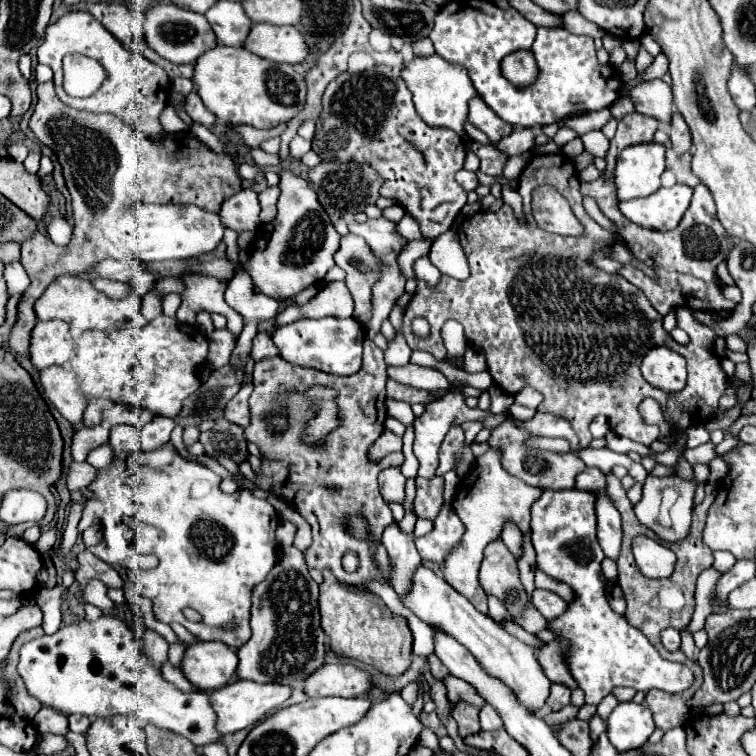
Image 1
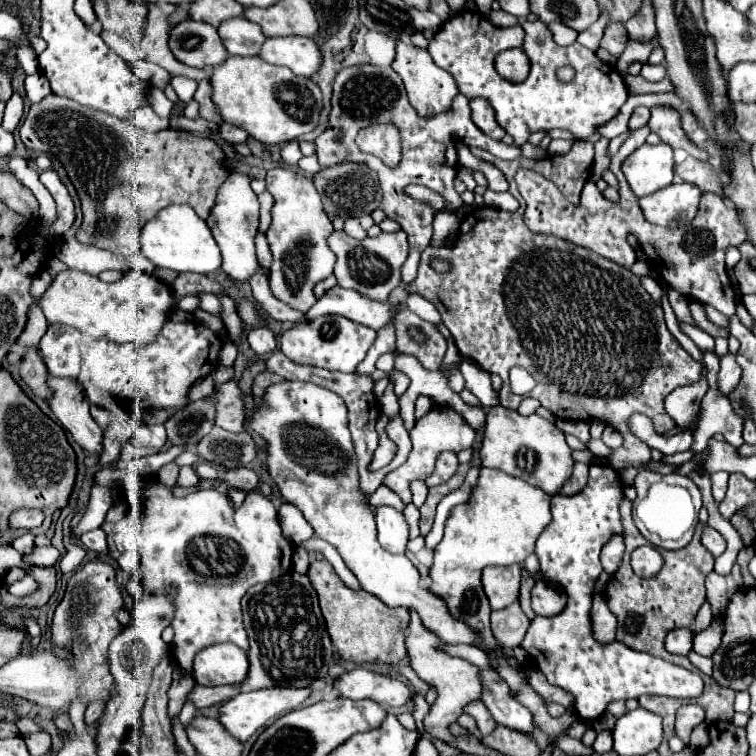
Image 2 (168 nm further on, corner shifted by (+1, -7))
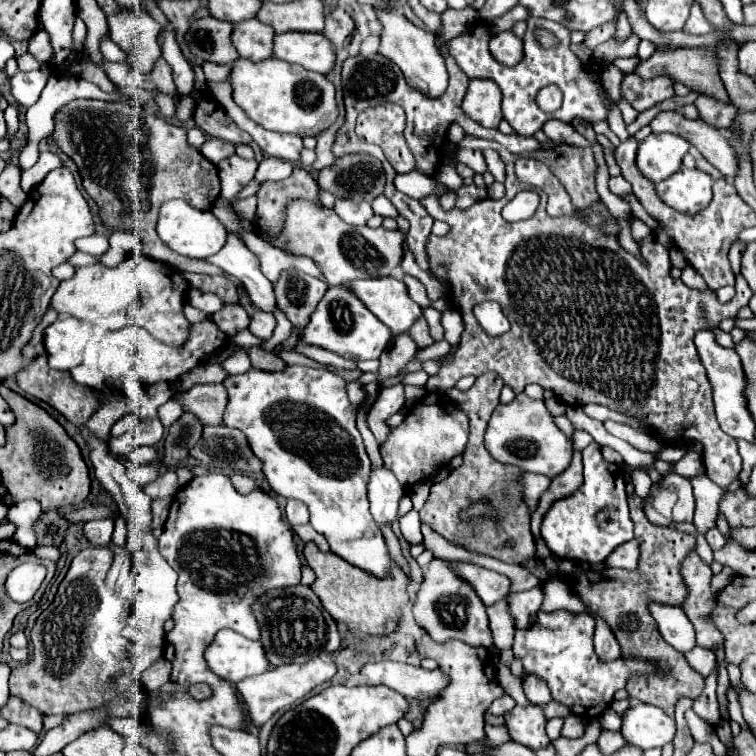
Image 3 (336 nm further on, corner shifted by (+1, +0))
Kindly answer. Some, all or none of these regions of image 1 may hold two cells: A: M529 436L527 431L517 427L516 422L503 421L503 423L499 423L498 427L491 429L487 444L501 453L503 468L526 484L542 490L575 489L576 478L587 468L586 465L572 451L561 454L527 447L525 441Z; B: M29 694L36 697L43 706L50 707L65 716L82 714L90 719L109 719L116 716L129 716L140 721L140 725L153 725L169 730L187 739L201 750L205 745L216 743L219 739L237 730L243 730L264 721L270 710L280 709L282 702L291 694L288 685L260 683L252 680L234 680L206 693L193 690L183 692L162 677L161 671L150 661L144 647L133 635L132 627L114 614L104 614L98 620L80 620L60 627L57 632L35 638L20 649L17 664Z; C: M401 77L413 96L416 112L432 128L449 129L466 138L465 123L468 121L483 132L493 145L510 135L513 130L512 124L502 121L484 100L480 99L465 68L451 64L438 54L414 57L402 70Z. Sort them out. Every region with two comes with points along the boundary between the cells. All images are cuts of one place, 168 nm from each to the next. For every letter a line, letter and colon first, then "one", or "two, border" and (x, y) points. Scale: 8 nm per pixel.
A: one
B: two, border (209, 693), (208, 701), (216, 717), (214, 729), (221, 736)
C: two, border (478, 96), (475, 95), (468, 102), (468, 120)

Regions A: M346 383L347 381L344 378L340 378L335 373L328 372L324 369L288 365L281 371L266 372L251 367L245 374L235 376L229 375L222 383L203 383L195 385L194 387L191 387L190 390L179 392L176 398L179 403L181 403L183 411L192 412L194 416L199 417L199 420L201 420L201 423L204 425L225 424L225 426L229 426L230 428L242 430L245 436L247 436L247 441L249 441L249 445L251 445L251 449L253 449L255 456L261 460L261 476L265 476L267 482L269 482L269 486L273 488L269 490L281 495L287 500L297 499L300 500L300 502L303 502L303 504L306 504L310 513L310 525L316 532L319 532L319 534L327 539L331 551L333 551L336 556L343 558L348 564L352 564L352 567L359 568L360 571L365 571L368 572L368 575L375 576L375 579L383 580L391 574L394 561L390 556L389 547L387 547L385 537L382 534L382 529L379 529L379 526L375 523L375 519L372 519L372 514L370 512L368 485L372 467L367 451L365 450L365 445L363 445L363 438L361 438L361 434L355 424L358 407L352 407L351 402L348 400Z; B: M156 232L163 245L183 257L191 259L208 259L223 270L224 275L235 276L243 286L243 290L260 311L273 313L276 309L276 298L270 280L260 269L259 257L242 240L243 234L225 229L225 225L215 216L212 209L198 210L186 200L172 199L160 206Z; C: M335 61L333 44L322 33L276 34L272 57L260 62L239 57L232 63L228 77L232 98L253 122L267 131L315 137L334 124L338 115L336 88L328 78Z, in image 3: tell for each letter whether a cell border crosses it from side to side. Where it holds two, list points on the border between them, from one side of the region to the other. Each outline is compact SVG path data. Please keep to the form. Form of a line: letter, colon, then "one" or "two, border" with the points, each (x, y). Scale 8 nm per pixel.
A: two, border (222, 382), (227, 392), (226, 408), (222, 416), (223, 423)
B: two, border (227, 230), (224, 244), (220, 250), (207, 258)
C: two, border (272, 57), (278, 57), (327, 76)

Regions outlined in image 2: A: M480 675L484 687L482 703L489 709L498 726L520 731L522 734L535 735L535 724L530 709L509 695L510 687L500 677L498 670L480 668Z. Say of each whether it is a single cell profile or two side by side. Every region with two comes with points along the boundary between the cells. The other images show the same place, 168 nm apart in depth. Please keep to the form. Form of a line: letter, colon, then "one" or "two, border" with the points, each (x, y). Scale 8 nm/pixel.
A: one

